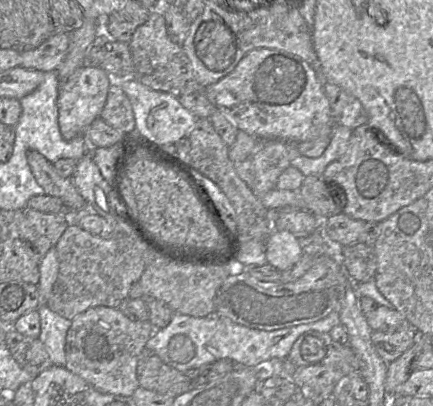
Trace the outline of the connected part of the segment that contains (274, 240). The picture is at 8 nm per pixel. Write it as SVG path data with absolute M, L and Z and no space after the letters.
M274 230L266 240L267 263L283 272L291 268L302 256L297 237L285 230Z

